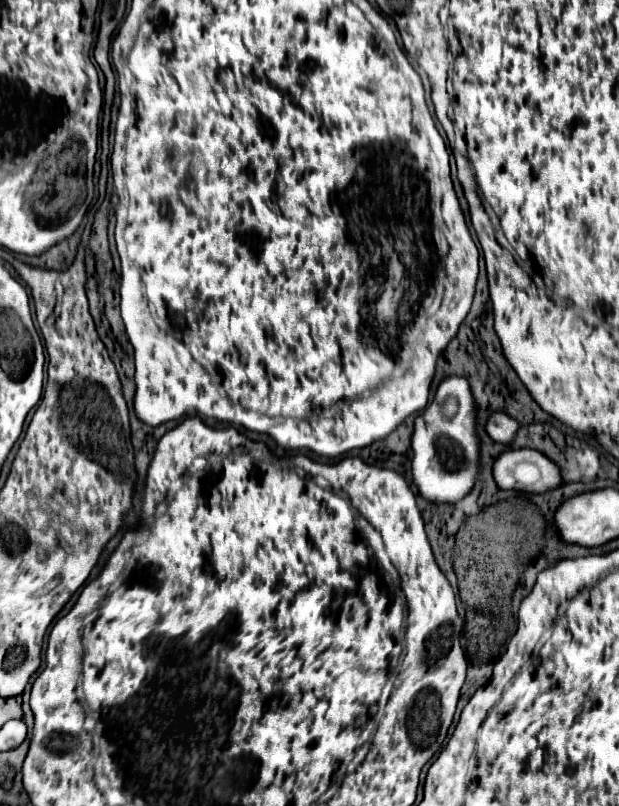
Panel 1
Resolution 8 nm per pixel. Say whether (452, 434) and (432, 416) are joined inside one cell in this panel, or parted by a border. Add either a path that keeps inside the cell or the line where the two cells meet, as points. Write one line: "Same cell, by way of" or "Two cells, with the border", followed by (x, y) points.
Same cell, by way of (443, 426)

